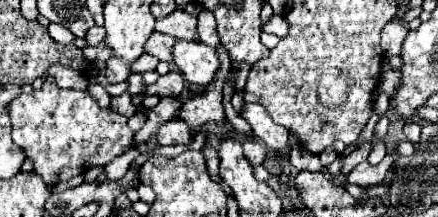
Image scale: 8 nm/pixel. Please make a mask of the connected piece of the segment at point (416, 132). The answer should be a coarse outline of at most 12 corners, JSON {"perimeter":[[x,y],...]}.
{"perimeter":[[406,122],[402,132],[408,142],[420,140],[420,124]]}

